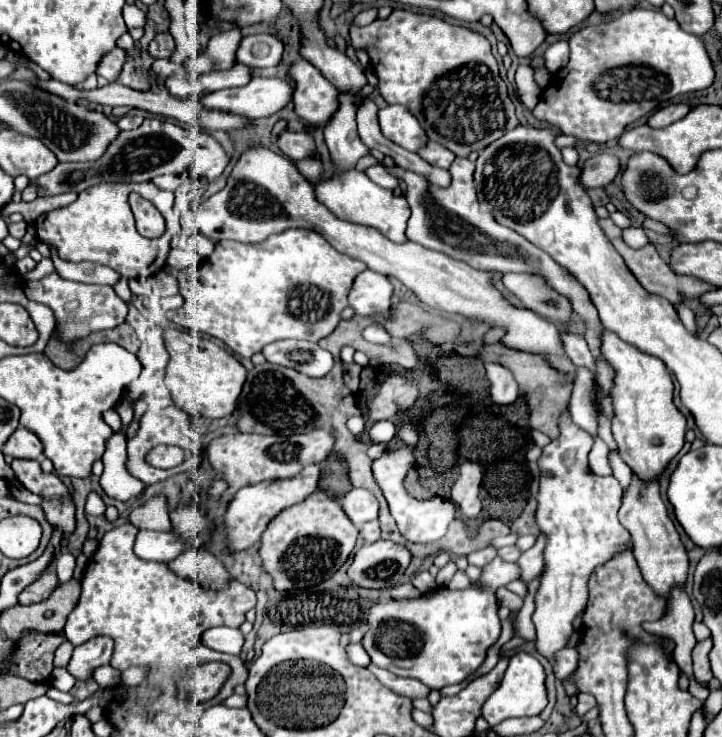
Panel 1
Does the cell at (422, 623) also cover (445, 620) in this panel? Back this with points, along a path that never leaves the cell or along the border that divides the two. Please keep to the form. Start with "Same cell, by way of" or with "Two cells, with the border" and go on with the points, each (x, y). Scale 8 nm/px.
Same cell, by way of (433, 620)

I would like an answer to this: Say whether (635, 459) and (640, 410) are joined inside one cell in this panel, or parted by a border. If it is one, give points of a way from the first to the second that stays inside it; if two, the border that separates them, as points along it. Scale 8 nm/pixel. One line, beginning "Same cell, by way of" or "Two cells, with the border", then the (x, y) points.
Same cell, by way of (644, 435)

